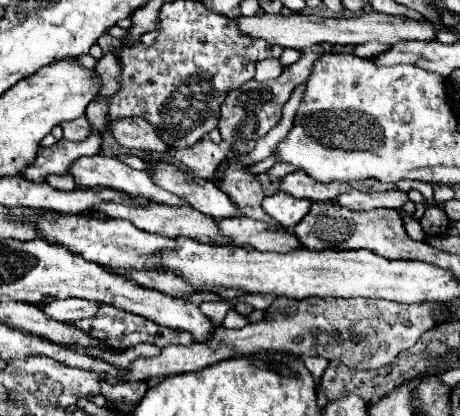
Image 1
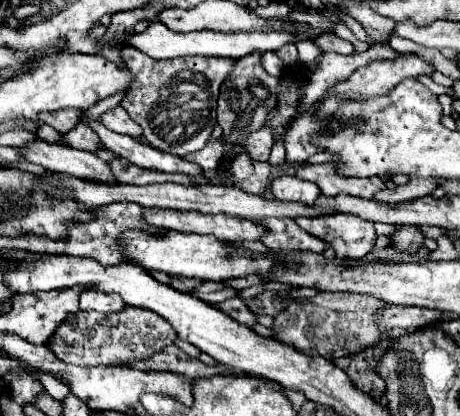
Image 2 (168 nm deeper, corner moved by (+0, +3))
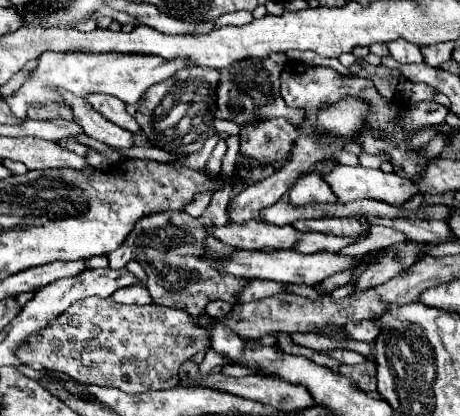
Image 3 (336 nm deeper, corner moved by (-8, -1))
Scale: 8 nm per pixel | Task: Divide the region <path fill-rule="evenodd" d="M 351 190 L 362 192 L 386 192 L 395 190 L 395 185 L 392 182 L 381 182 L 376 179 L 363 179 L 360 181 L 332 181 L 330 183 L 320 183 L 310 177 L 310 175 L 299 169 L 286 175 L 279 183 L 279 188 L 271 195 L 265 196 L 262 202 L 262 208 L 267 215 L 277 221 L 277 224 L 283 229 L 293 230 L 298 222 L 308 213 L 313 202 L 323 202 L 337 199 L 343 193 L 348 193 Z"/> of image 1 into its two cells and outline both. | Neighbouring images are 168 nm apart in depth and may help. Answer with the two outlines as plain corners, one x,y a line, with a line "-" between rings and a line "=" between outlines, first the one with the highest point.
299,169
281,179
278,189
290,193
290,196
309,199
313,202
323,202
335,200
351,190
386,192
395,190
395,185
392,182
381,182
376,179
320,183
320,181
312,179
306,171
=
277,189
273,194
265,196
262,208
283,229
293,230
311,209
312,204
313,201
309,199
290,196
290,193

